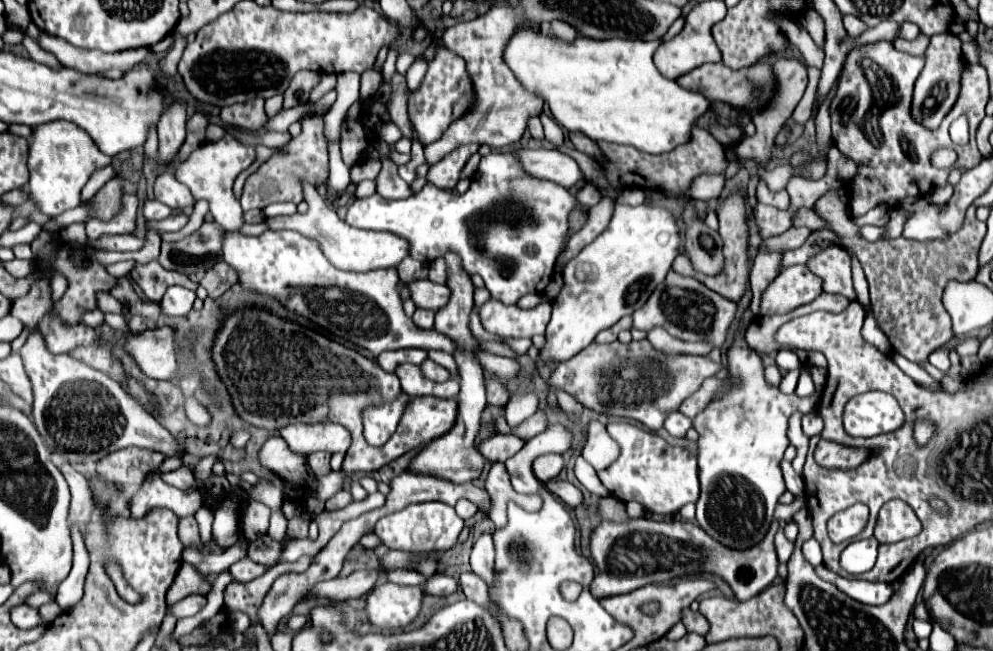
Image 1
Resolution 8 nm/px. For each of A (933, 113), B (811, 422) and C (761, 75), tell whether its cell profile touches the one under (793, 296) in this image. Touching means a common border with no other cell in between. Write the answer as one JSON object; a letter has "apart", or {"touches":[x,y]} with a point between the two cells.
{"A":"apart","B":"apart","C":"apart"}

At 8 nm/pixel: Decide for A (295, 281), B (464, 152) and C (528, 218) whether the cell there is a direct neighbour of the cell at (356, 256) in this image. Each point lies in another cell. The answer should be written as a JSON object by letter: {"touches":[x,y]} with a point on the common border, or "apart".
{"A":{"touches":[327,257]},"B":"apart","C":{"touches":[381,230]}}

